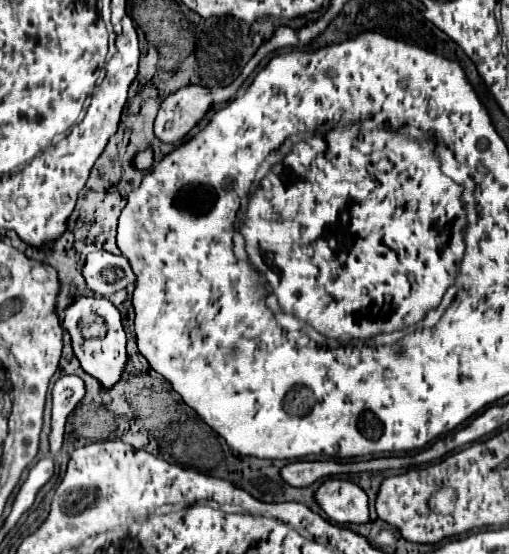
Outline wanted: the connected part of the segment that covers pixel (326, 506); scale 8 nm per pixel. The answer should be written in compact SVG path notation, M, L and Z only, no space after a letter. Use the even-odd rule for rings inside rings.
M327 479L315 491L317 505L335 523L367 523L367 495L365 491L347 479Z

